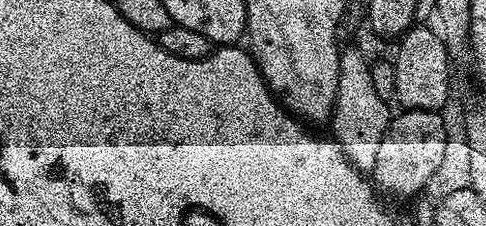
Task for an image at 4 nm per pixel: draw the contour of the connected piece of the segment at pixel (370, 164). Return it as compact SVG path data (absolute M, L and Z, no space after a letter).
M344 47L339 54L337 98L329 127L335 131L332 132L333 138L341 146L349 162L364 174L374 173L377 150L391 127L393 112L387 108L390 108L388 101L382 100L373 87L371 60L363 57L355 48Z

